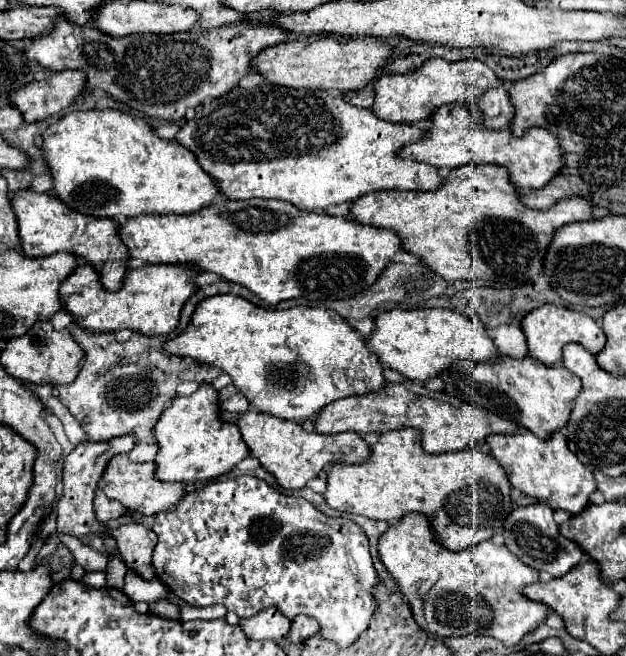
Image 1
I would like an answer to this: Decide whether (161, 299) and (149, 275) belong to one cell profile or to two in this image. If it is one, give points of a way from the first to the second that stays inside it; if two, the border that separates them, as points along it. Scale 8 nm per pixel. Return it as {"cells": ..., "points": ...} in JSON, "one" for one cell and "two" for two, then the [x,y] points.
{"cells":"one","points":[[156,286]]}

